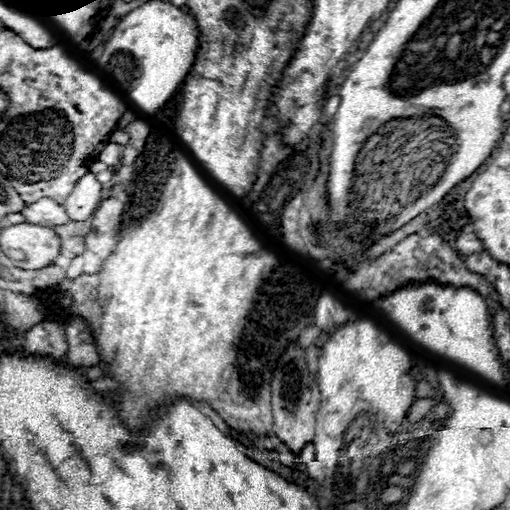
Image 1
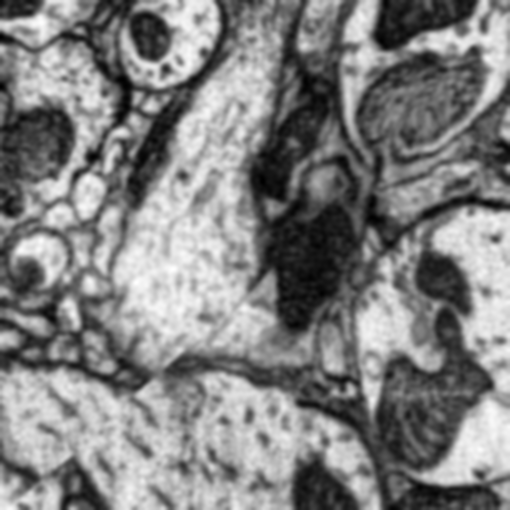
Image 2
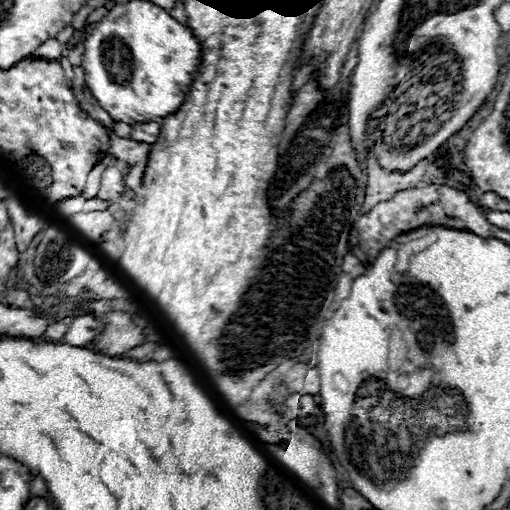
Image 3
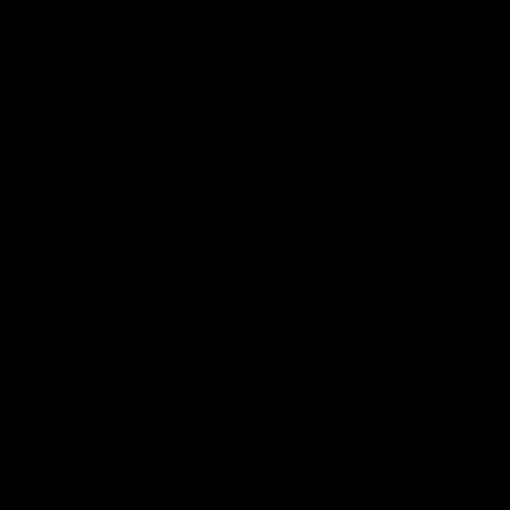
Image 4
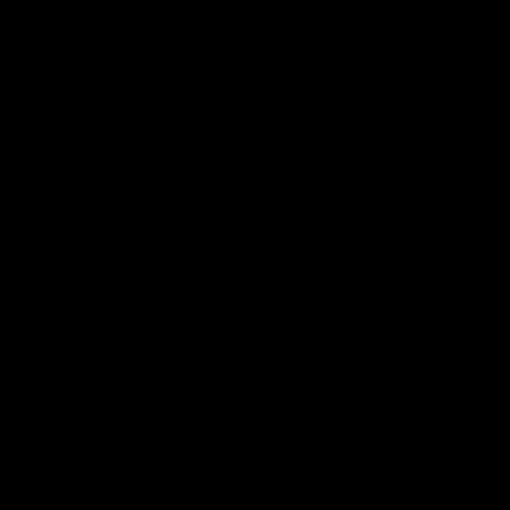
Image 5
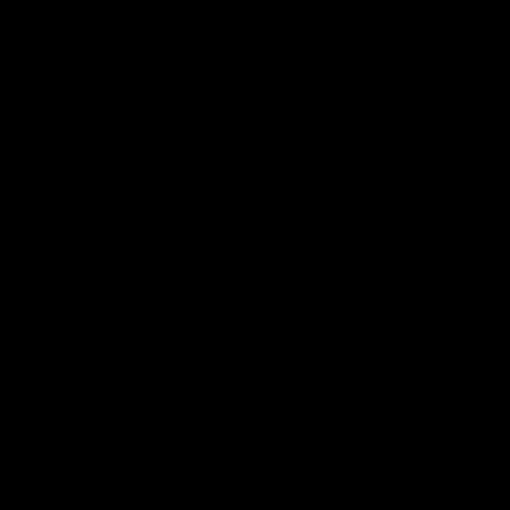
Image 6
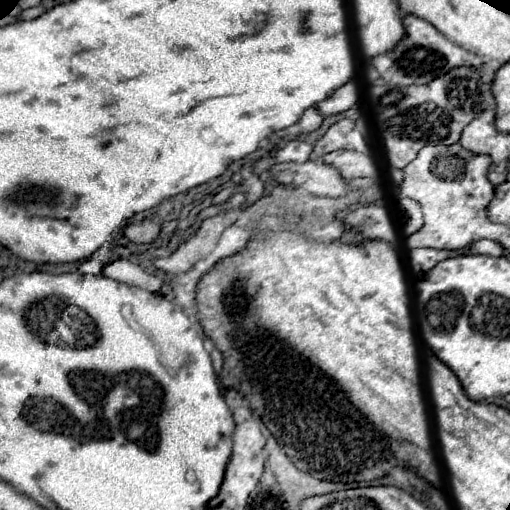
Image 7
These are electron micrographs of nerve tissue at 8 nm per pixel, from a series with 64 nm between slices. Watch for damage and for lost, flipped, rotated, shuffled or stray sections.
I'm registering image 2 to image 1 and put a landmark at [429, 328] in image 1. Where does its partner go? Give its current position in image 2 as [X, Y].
[484, 254]

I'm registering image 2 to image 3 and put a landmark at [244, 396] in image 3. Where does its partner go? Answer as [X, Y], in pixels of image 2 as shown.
[307, 342]

